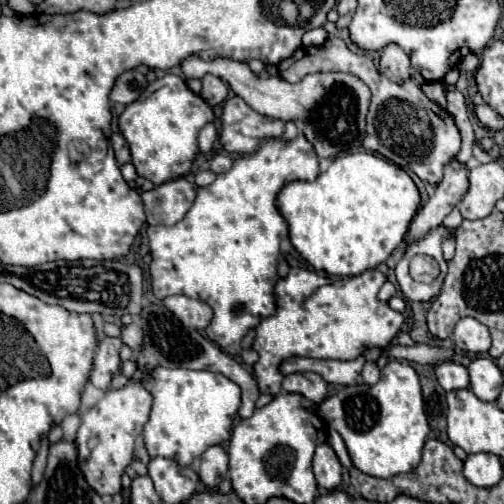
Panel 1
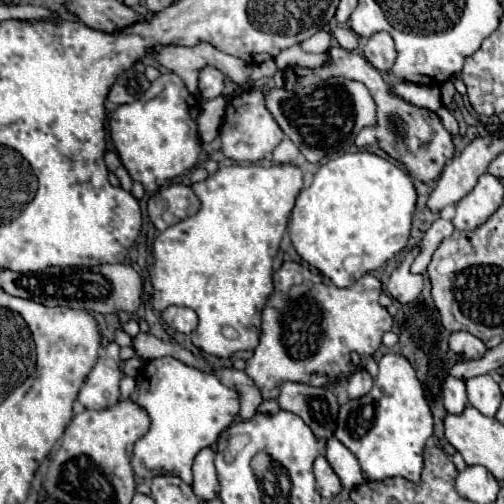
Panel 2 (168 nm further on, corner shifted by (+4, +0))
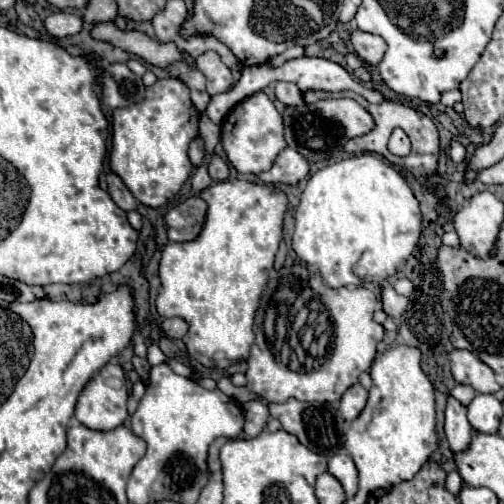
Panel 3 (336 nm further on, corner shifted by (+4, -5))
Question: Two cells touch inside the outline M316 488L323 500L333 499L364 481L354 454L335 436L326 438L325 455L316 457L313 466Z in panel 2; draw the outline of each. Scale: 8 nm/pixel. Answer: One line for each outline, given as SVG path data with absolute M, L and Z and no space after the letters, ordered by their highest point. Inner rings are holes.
M335 436L326 438L326 451L324 455L335 474L339 476L343 490L350 492L355 485L364 481L361 468L354 454Z
M324 455L316 457L313 474L317 491L319 491L319 495L321 495L323 500L333 499L336 495L344 492L339 476L335 474Z

